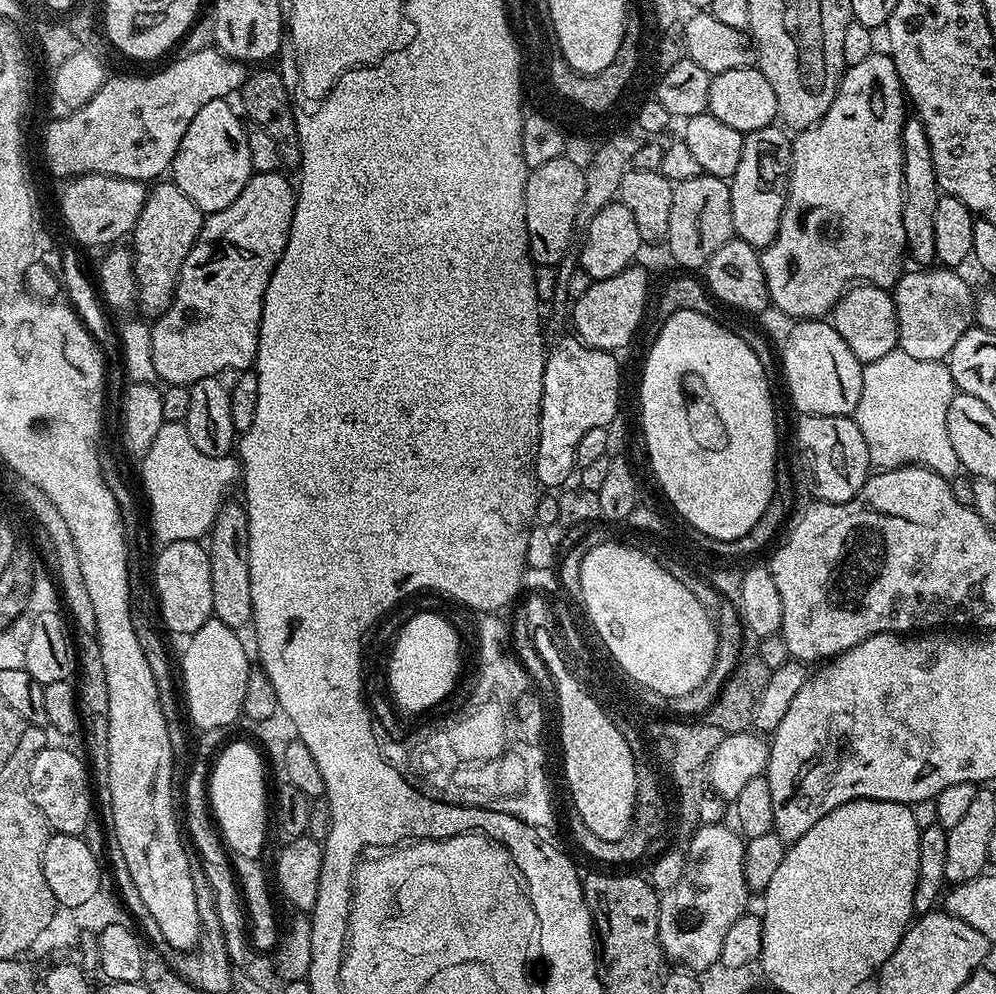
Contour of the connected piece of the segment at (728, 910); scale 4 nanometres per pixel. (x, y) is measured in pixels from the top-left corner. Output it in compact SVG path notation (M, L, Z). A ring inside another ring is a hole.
M727 823L701 824L687 841L688 848L684 852L684 873L669 892L660 896L660 913L658 914L658 930L660 931L660 949L669 961L677 960L677 965L687 966L693 973L703 973L703 968L720 964L722 942L730 926L738 922L738 918L749 911L748 883L744 873L744 845L739 831L727 828Z

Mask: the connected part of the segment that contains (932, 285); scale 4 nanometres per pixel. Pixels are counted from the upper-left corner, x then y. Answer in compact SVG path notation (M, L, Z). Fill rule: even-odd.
M936 266L920 268L916 271L918 272L901 271L896 287L891 289L892 301L898 318L898 348L899 351L922 361L941 361L948 356L950 350L954 348L954 343L958 342L962 334L975 321L975 291L955 269Z

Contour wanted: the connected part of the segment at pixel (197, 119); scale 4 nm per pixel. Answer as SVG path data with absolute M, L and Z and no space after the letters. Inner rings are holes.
M227 99L206 102L206 106L202 106L202 110L194 114L190 126L186 126L186 134L182 134L182 142L178 142L178 150L172 159L171 183L176 184L178 190L182 190L182 194L186 194L186 198L190 198L190 202L194 202L194 206L198 206L205 214L226 210L230 202L234 202L234 198L242 194L246 182L253 174L248 145L248 128L238 112L238 117L236 117L235 110L228 103Z

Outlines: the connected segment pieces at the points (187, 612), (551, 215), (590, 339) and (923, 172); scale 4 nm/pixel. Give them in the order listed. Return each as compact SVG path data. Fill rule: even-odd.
M183 540L163 545L156 556L154 595L158 601L158 616L172 632L187 638L197 632L207 620L213 619L214 590L210 587L210 558L207 547L199 540Z
M567 155L559 156L554 162L546 162L546 166L531 169L528 174L524 191L528 250L540 266L556 266L565 254L574 230L574 218L582 203L585 169L568 159Z
M640 267L628 268L622 274L614 274L614 278L593 280L584 294L571 301L570 328L577 340L616 354L635 338L648 308L648 272Z
M915 118L905 119L902 130L902 162L904 163L904 201L902 202L902 226L906 230L907 255L917 260L917 265L928 266L936 260L934 250L934 210L941 198L938 178L934 174L934 154L930 154L930 138L926 138L926 130L922 122Z

